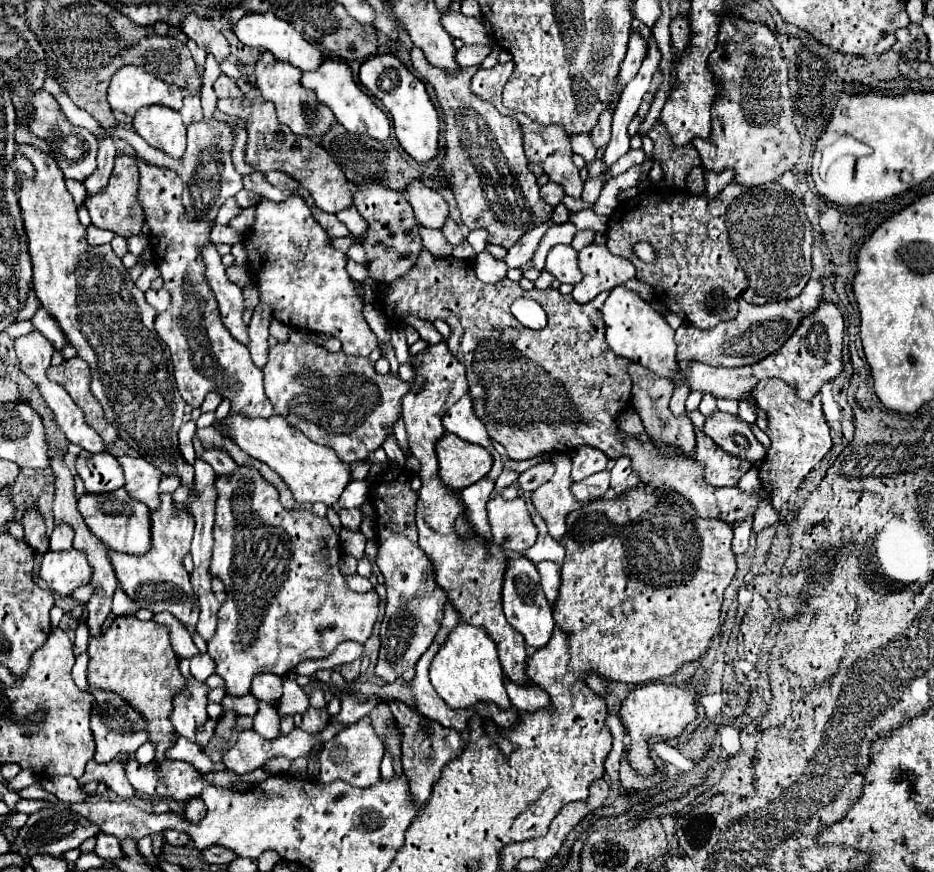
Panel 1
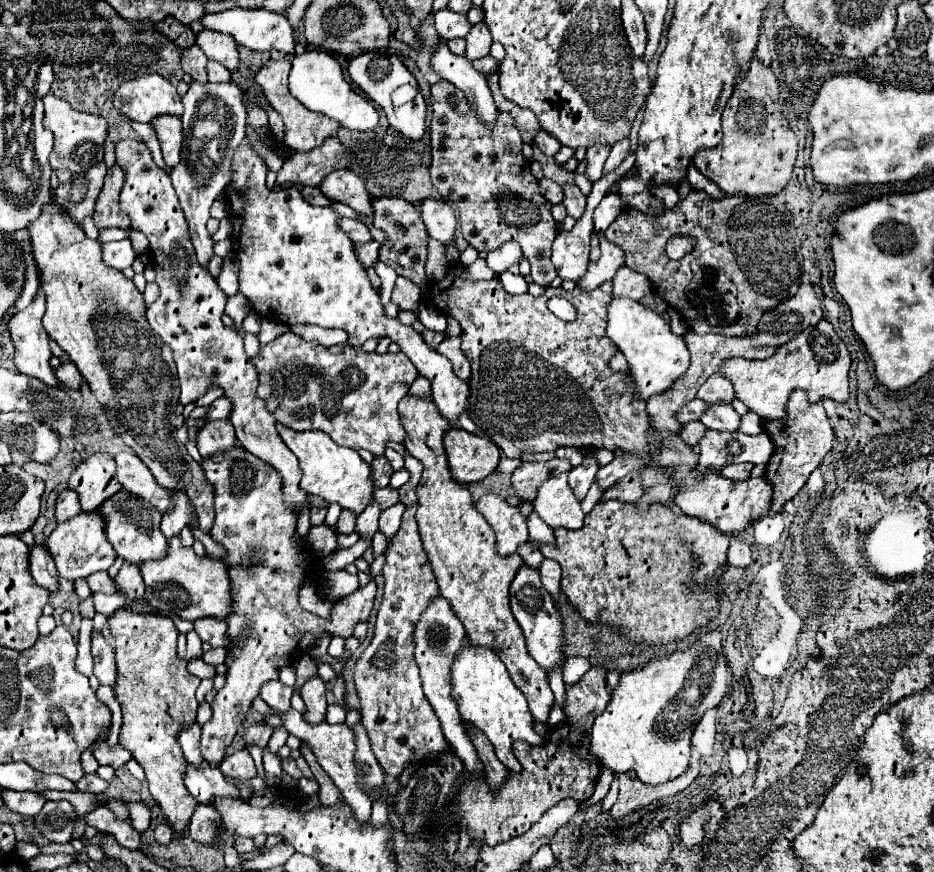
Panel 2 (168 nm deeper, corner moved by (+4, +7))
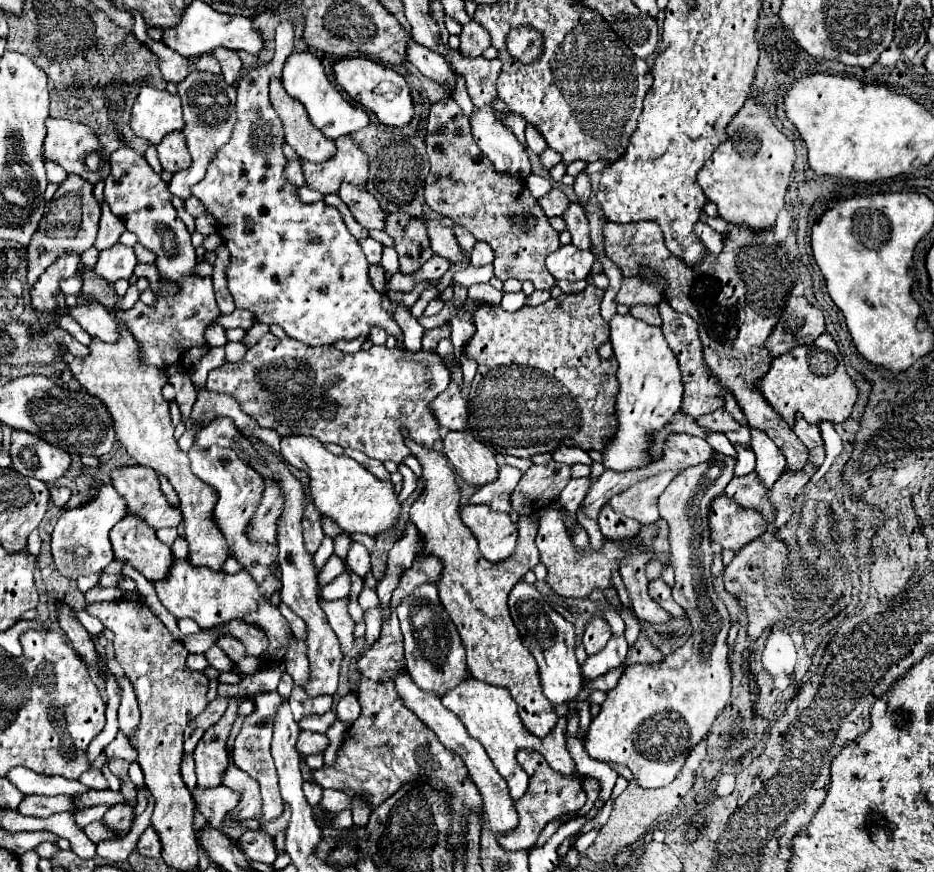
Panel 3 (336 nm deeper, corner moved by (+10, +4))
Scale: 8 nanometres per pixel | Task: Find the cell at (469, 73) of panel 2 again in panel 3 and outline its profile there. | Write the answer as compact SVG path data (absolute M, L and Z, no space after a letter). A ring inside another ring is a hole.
M489 107L475 109L471 131L479 149L489 157L495 171L511 175L519 181L525 181L531 175L527 149L511 131L505 131L505 127L501 127L501 123L489 115Z

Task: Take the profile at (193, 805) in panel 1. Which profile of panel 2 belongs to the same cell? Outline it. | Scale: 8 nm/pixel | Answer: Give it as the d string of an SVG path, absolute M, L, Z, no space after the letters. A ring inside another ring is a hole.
M197 804L189 824L191 838L199 844L211 846L211 840L215 840L215 828L219 828L219 812L215 812L211 804Z

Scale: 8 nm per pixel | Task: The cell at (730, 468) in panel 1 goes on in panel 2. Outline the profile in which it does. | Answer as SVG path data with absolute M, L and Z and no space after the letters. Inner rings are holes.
M731 464L731 466L719 468L717 474L721 474L723 478L729 478L729 480L747 480L751 468L753 468L753 464Z

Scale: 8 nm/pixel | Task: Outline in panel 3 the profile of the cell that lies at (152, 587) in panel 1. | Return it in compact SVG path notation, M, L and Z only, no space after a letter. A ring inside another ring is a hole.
M187 559L173 563L171 575L165 583L155 583L157 597L175 617L191 617L201 629L217 627L231 619L243 619L247 613L257 609L261 599L271 599L271 595L279 589L281 581L277 581L273 575L269 575L263 583L255 583L247 571L241 571L237 575L215 573L207 567L189 567Z

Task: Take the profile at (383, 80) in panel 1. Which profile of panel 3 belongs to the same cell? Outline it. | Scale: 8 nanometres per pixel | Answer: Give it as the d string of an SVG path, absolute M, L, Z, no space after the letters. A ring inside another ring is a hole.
M345 57L345 59L337 59L333 63L333 73L337 75L335 81L357 103L361 103L365 109L373 111L383 125L387 125L387 127L403 127L405 123L411 121L411 117L413 117L413 101L411 101L407 83L393 69L389 69L389 67L381 65L381 63L369 61L365 57Z

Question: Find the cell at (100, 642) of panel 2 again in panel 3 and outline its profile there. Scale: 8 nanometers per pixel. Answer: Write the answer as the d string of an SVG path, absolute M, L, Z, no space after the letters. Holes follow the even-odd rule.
M117 677L121 687L121 707L119 707L119 729L131 737L139 725L139 707L133 693L131 681L125 681L123 677Z

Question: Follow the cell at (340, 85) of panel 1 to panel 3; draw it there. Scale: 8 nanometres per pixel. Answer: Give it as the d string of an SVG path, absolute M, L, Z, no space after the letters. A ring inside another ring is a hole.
M291 53L285 61L285 67L283 67L283 87L285 91L293 97L293 99L299 99L307 113L309 113L309 119L311 123L323 133L327 135L329 139L339 139L343 135L351 135L355 131L361 131L363 127L369 125L369 115L365 113L365 109L361 107L353 107L337 89L335 85L331 85L327 81L327 75L325 75L325 69L321 65L321 61L311 55L311 53Z

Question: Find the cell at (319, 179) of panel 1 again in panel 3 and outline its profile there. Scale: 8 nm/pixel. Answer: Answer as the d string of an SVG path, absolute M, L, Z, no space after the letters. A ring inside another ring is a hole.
M345 183L345 187L339 189L339 197L349 205L359 225L365 229L385 229L387 213L379 207L377 199L367 189L349 187L349 183Z

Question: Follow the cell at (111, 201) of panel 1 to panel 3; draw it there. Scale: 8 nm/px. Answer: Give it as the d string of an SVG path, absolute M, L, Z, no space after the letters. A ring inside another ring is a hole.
M105 203L101 207L101 221L99 221L99 233L97 233L97 241L95 241L95 249L103 251L103 249L109 249L113 247L121 233L125 231L125 225L121 223L121 219L117 219L111 211L109 211L109 205Z

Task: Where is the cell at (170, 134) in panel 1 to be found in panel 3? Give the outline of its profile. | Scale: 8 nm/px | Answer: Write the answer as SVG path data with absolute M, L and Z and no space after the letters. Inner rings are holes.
M173 133L169 135L169 139L163 139L163 143L157 145L157 153L161 167L169 173L177 173L191 167L191 155L183 133Z

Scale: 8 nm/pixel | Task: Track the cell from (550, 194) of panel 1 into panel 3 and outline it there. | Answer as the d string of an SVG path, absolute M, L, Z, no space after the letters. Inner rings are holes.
M555 187L551 193L547 193L545 197L539 199L539 205L547 217L561 217L569 207L569 199L565 197L565 193L561 189Z

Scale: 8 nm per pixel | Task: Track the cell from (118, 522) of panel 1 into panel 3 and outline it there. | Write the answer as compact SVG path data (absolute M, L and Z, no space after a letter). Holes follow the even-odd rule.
M133 515L113 527L111 543L115 557L133 565L147 581L165 581L173 565L173 553L155 537L155 529Z

